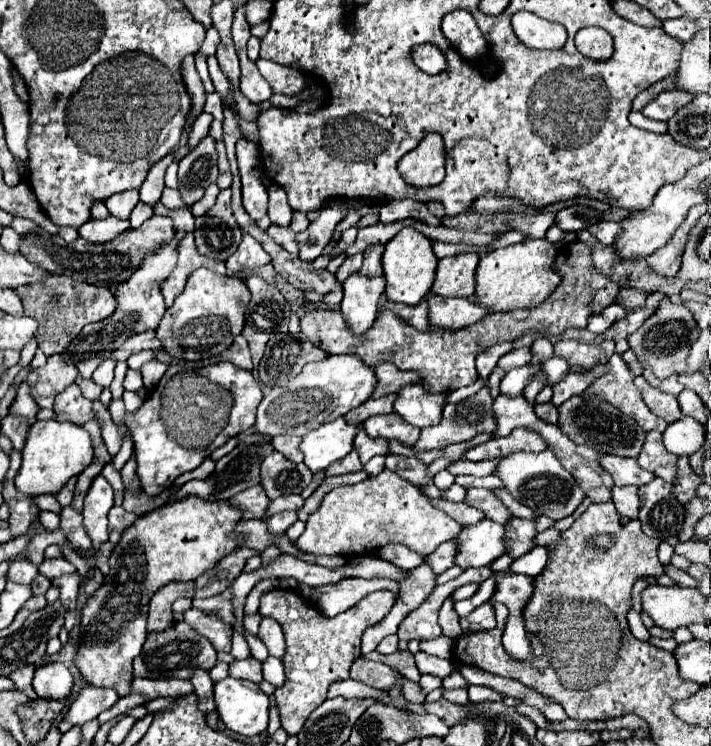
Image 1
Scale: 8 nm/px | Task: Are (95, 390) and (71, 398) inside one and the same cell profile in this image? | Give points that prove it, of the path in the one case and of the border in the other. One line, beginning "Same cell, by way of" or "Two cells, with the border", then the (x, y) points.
Two cells, with the border (75, 384), (78, 385), (78, 387), (82, 390), (84, 397), (87, 397), (88, 399), (90, 399), (90, 401), (93, 402)

